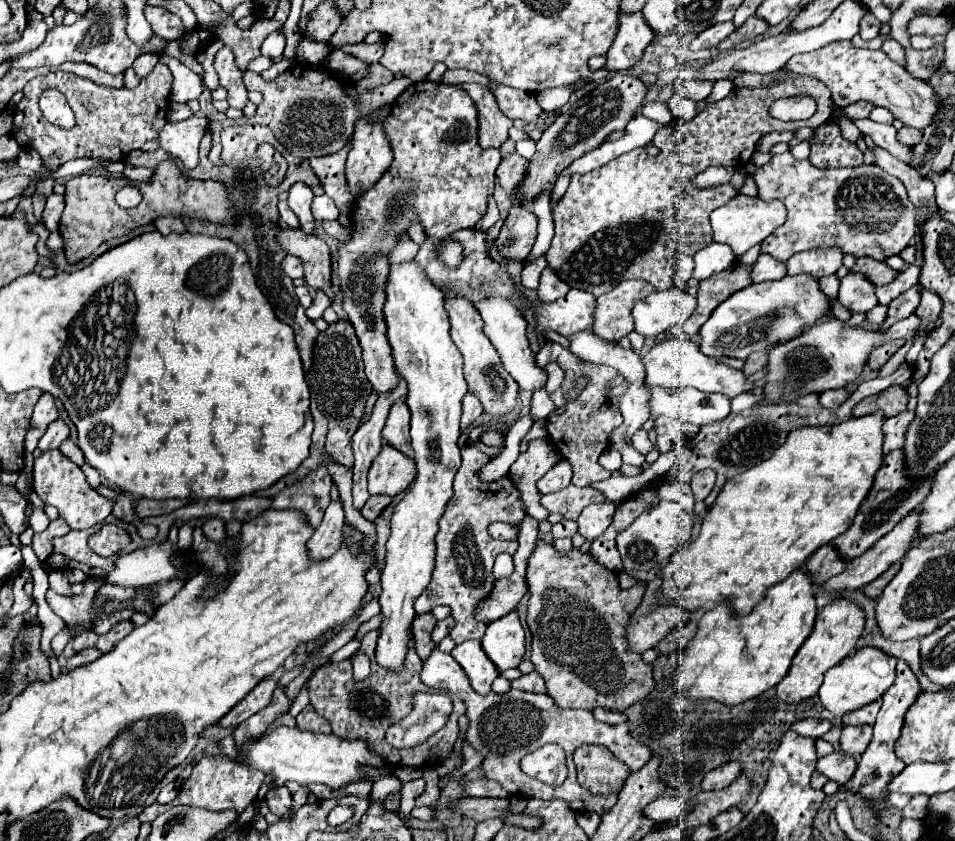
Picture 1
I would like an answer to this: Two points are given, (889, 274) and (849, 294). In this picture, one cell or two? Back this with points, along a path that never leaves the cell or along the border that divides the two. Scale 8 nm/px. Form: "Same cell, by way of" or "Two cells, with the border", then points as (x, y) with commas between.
Two cells, with the border (850, 272), (862, 273), (862, 276), (865, 276), (866, 280), (869, 280), (875, 287)

